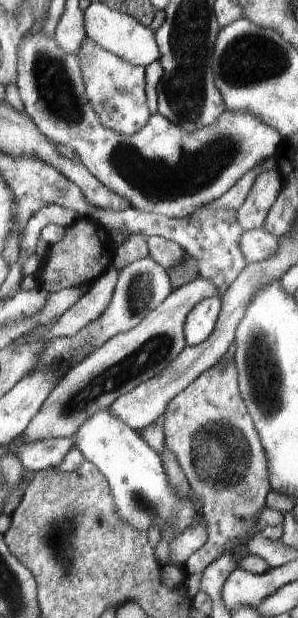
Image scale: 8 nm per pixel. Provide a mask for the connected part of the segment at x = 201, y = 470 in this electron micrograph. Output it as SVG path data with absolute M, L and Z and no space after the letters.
M234 361L226 366L212 367L203 372L188 388L168 402L163 427L164 446L176 456L176 462L189 482L191 491L202 498L202 514L208 526L208 540L184 563L187 576L204 572L214 560L220 558L238 538L248 538L254 533L245 533L256 522L264 510L266 496L271 491L268 486L266 455L254 422L246 410L246 404L238 388L238 372Z

